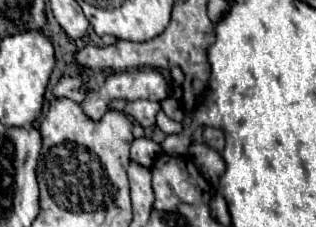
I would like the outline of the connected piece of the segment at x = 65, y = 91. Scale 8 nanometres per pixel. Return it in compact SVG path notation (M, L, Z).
M70 76L70 78L62 78L56 86L54 86L54 96L56 98L68 98L74 102L82 102L86 98L86 90L82 86L82 78L80 76Z

